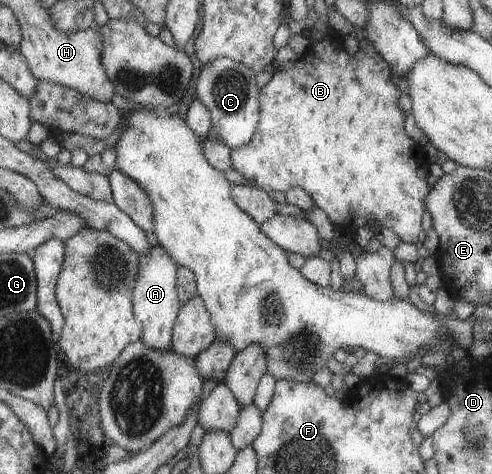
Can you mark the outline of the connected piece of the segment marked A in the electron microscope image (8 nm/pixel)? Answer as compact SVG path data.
M161 245L152 246L149 253L141 255L141 271L134 287L134 314L145 329L142 341L151 349L173 350L174 324L183 304L178 296L178 266L170 251Z

